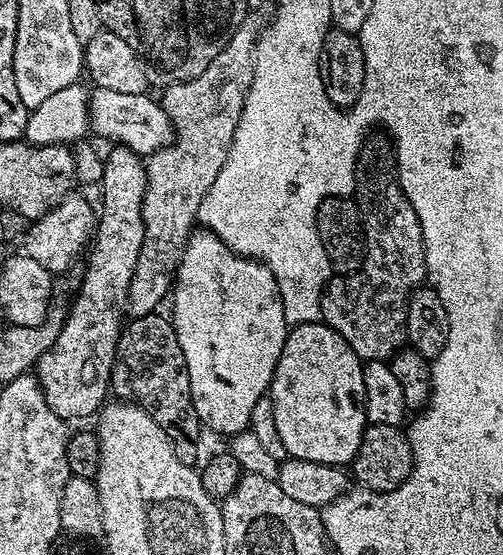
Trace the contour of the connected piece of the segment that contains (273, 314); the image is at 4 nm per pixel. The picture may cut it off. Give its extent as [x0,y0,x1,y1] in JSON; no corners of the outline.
[172,229,288,437]

